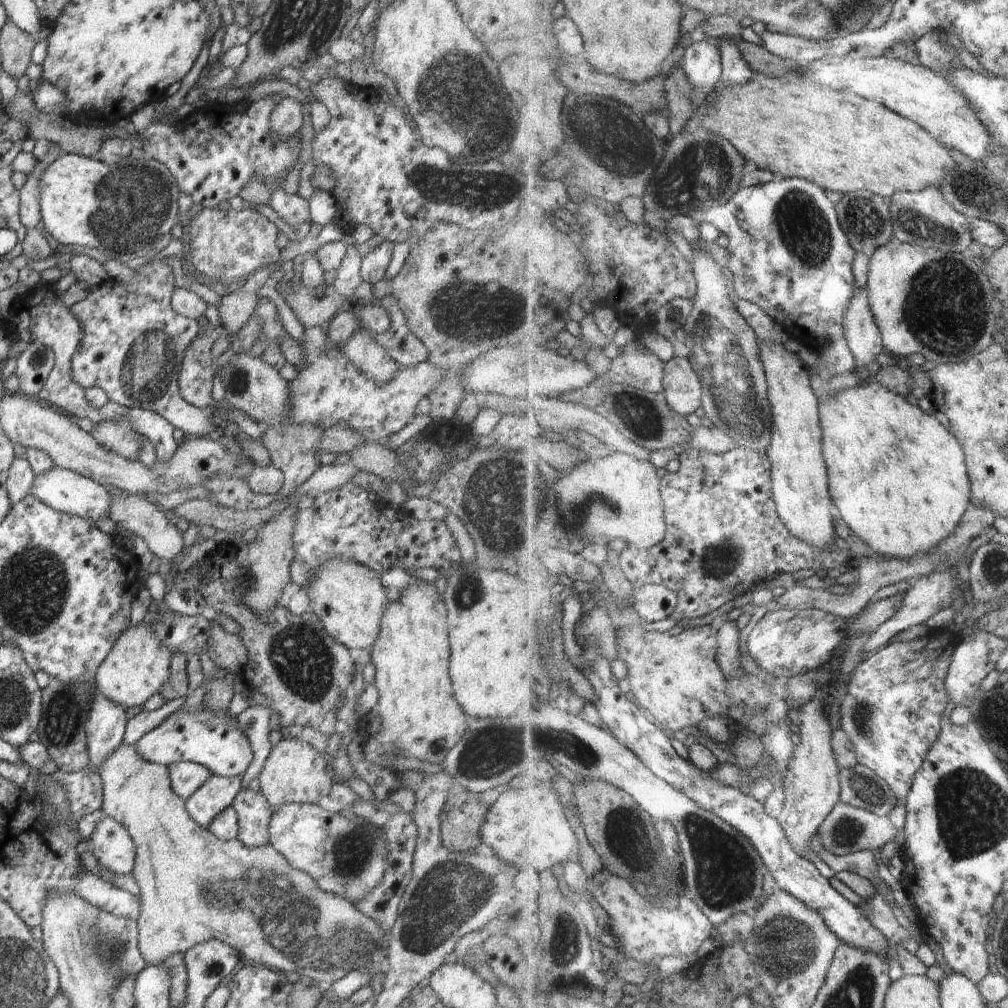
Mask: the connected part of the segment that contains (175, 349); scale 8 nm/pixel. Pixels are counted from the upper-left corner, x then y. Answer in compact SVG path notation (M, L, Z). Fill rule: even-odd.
M168 257L150 260L134 270L131 281L116 282L107 279L98 286L88 285L87 297L70 306L70 314L82 326L82 340L72 358L72 378L82 388L98 387L106 392L110 401L121 404L129 409L146 409L165 418L174 428L180 428L184 434L192 436L212 436L222 442L222 446L232 454L234 462L240 462L243 451L238 442L232 438L224 438L220 425L215 423L207 410L190 406L180 394L179 372L182 358L190 342L198 336L198 321L186 318L172 310L172 294L174 274L168 266Z

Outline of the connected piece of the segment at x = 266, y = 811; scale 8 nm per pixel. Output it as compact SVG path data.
M241 788L231 807L238 815L237 839L244 846L258 848L269 844L273 807L260 790Z

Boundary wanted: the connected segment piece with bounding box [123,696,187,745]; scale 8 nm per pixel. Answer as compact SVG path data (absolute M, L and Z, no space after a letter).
M180 696L174 700L165 703L155 711L141 711L133 718L127 720L126 730L123 742L126 744L134 745L138 742L142 735L150 732L154 727L160 726L162 722L172 714L184 706L187 696Z

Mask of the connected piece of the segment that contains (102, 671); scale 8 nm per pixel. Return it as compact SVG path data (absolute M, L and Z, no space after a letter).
M147 612L142 623L122 630L112 650L96 671L95 684L98 692L104 698L120 704L124 709L144 705L151 696L158 694L164 682L168 682L171 652L158 640L156 632L152 630L152 622L156 620L158 613L154 615Z

